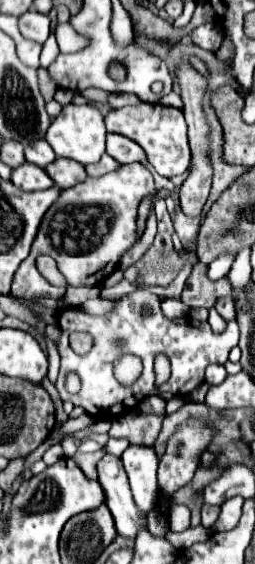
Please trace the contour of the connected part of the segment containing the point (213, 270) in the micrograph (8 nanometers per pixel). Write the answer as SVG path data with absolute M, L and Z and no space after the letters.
M231 252L221 254L217 260L213 260L213 262L209 264L209 278L219 278L219 276L223 278L223 276L229 272L233 260L235 260L235 254L231 254Z

